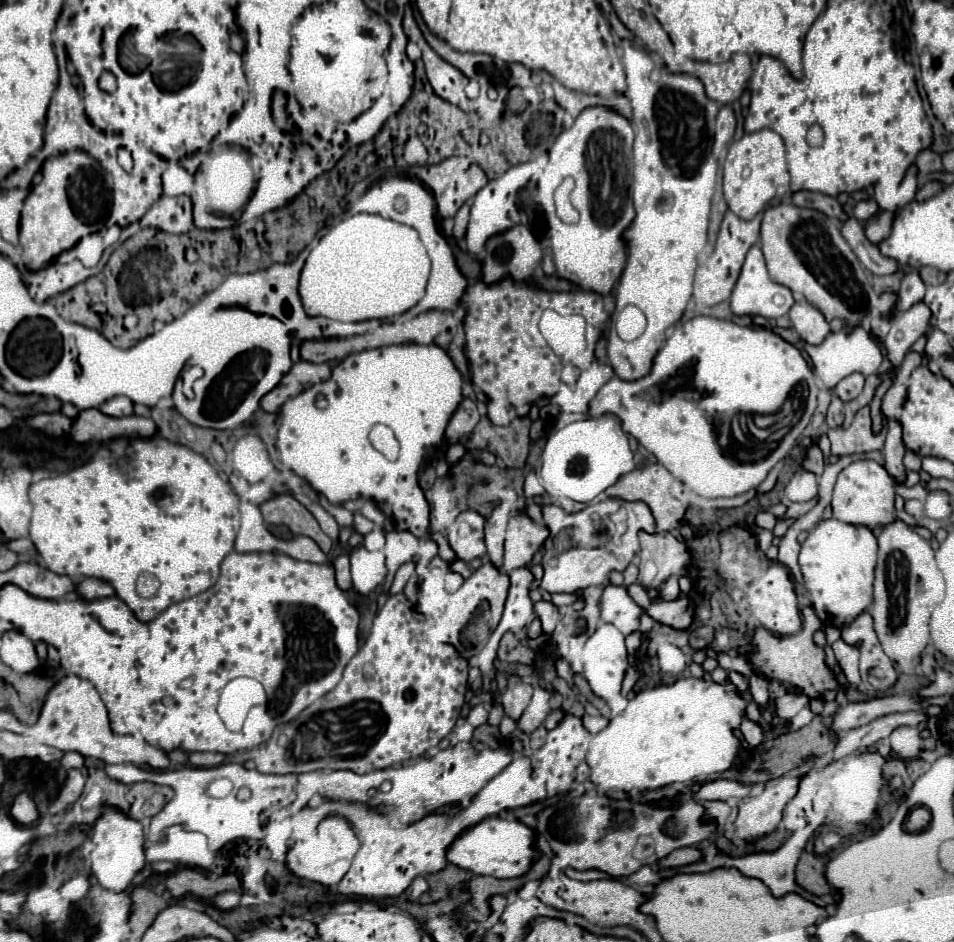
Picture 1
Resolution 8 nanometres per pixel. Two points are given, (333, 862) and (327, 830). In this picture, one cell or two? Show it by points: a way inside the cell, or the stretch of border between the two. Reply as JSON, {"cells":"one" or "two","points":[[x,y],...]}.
{"cells":"one","points":[[326,846]]}

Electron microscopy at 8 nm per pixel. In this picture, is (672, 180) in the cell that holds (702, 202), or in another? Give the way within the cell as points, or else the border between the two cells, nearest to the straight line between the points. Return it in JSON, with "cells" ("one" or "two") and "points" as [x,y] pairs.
{"cells":"one","points":[[702,191]]}

